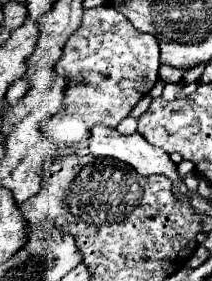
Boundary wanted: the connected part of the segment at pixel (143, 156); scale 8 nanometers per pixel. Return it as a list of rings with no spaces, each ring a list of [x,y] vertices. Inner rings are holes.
[[[96,125],[96,127],[92,129],[92,133],[90,133],[88,143],[90,143],[88,149],[90,149],[90,153],[92,153],[94,157],[114,157],[114,159],[118,159],[118,161],[124,161],[124,163],[132,165],[132,167],[134,167],[138,173],[142,173],[142,175],[156,175],[156,173],[166,175],[166,177],[170,177],[170,181],[174,181],[174,189],[176,189],[178,195],[182,195],[182,193],[190,195],[190,191],[186,189],[184,181],[178,177],[176,165],[172,163],[172,159],[168,157],[168,153],[162,153],[160,149],[154,149],[140,133],[122,135],[122,133],[118,133],[116,129],[110,129],[110,127],[106,127],[106,125]]]

